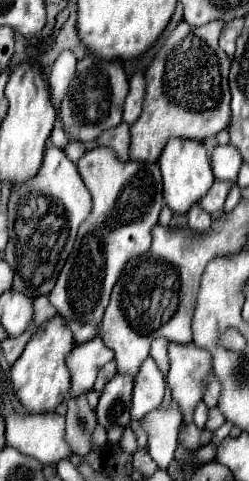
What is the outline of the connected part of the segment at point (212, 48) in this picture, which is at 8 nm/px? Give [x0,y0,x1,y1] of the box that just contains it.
[130,21,230,163]

